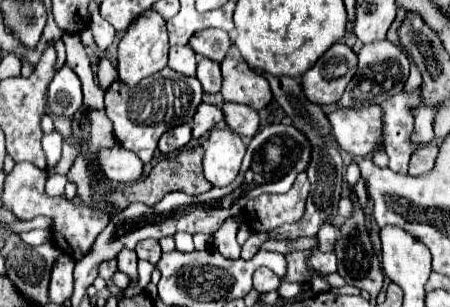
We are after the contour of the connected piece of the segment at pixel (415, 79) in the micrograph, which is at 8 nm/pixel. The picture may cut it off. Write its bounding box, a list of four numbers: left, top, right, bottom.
[403,51,422,92]

